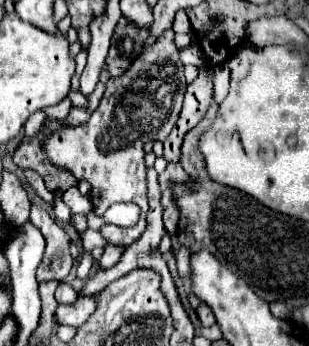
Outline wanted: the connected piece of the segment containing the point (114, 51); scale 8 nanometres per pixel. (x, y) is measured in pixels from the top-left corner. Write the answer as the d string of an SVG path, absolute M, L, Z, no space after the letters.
M124 16L120 18L112 34L110 54L106 58L112 78L118 78L128 70L128 66L140 56L140 50L144 48L144 42L148 36L150 36L150 30L136 30L132 22L128 22Z

